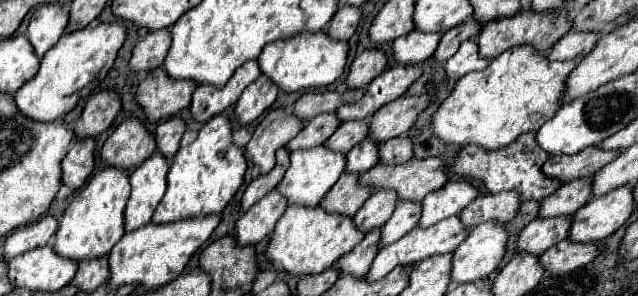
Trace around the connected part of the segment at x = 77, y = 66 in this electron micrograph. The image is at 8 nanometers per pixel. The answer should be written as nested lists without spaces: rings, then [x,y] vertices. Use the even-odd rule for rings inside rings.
[[[94,23],[84,29],[66,33],[60,37],[60,41],[44,55],[40,71],[36,77],[26,81],[16,91],[16,105],[26,117],[32,117],[36,121],[56,121],[60,115],[66,115],[76,107],[78,101],[74,101],[82,89],[88,85],[94,85],[100,77],[100,73],[112,67],[118,49],[126,41],[126,27],[120,23]]]

